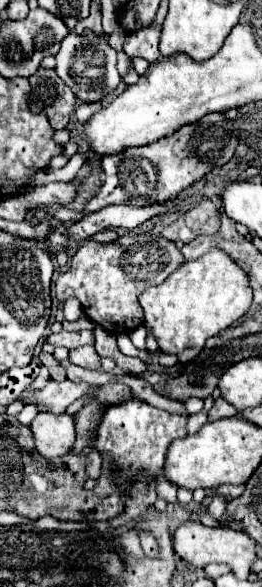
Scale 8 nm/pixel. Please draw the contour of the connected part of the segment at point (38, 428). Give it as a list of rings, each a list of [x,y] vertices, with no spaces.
[[[37,414],[31,422],[35,450],[45,458],[69,454],[75,442],[75,424],[67,414]]]

